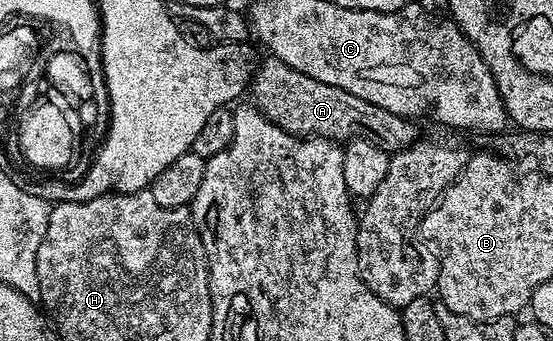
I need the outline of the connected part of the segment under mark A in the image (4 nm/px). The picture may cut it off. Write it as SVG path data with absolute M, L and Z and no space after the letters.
M265 58L251 81L252 107L260 110L275 126L287 130L292 136L320 138L334 142L366 140L375 142L379 150L387 153L402 152L418 143L417 128L412 119L391 114L383 106L375 106L364 98L355 98L339 86L327 86L315 78L307 78L299 70L287 66L281 60Z

